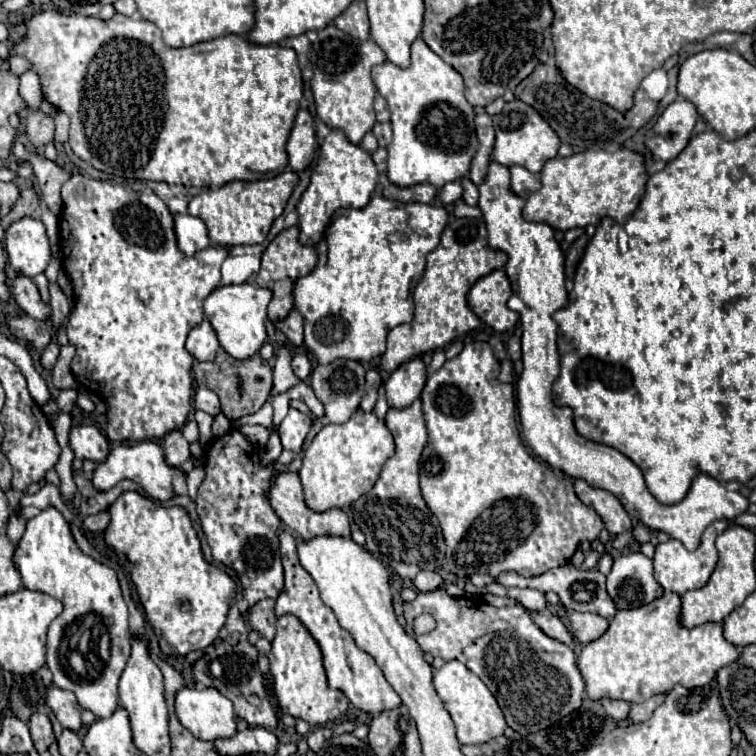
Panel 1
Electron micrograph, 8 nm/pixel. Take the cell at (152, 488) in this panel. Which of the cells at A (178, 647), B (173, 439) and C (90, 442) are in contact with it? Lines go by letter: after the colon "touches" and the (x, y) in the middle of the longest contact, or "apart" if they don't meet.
A: touches (153, 498)
B: touches (164, 457)
C: touches (105, 456)

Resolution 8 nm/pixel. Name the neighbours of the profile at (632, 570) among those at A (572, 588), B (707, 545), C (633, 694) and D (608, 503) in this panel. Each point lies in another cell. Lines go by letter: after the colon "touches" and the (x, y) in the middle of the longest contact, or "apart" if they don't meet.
A: touches (608, 594)
B: touches (654, 576)
C: touches (642, 604)
D: apart

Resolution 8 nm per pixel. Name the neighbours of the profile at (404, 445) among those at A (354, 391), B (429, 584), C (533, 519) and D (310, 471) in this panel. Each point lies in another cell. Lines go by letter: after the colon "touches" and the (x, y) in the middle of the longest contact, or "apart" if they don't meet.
A: apart
B: touches (423, 570)
C: touches (420, 489)
D: touches (382, 465)

